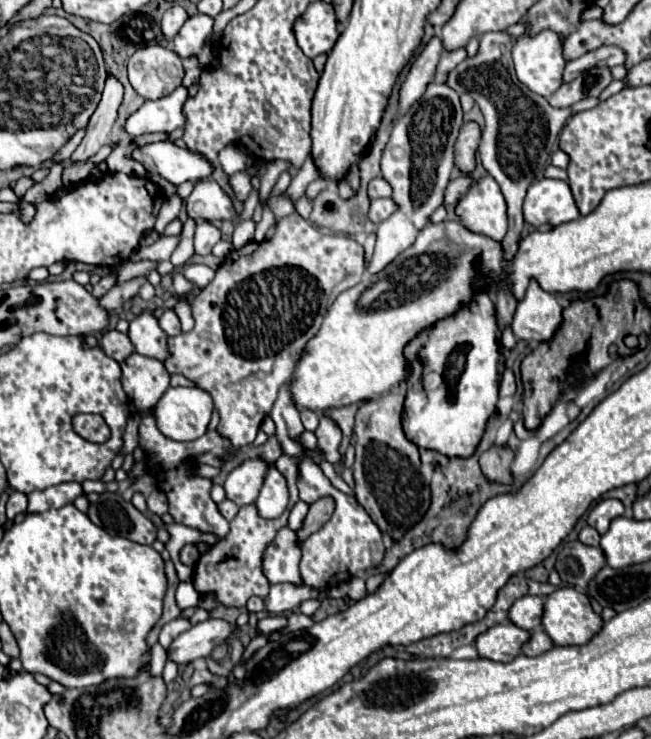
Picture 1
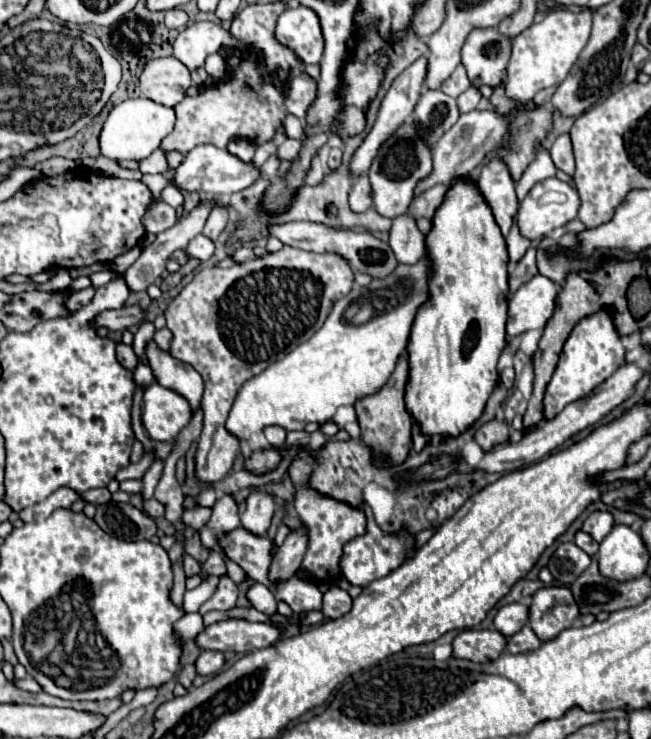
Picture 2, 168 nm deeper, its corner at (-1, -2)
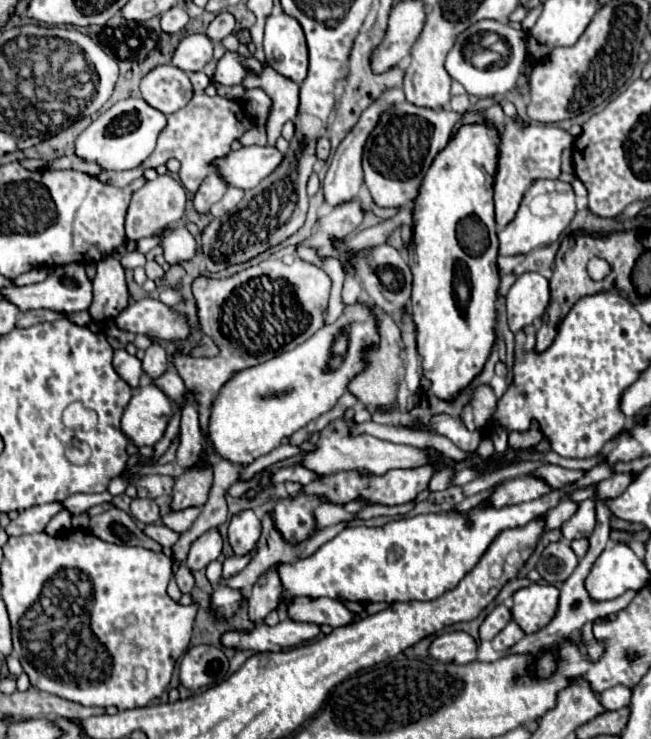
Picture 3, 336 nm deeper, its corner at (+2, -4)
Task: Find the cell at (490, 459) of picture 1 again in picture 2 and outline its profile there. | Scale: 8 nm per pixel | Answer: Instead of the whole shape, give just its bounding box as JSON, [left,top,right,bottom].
[474,421,510,451]

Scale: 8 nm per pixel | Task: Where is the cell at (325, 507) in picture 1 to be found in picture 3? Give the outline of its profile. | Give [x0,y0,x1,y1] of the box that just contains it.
[249,567,281,623]

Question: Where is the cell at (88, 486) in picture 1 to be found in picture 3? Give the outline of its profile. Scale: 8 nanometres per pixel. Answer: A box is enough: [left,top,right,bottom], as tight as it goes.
[61,493,113,515]

